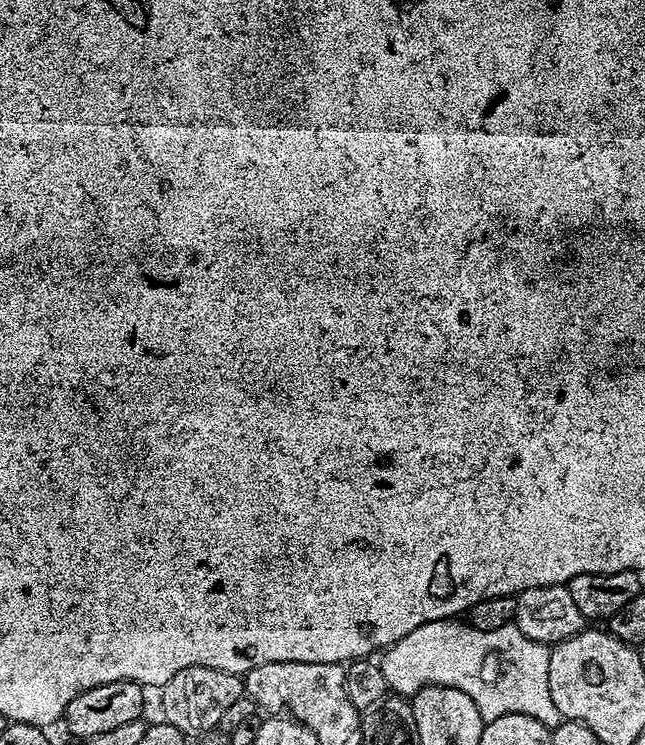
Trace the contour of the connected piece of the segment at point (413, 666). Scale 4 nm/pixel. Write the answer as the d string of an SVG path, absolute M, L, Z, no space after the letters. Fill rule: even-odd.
M460 618L431 620L383 649L378 663L389 689L401 698L442 686L475 694L474 706L485 722L506 714L526 714L553 729L562 719L550 698L549 645L526 638L515 623L502 626L502 630L474 630Z

